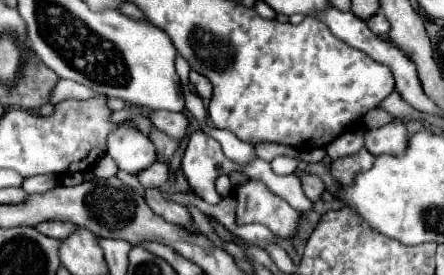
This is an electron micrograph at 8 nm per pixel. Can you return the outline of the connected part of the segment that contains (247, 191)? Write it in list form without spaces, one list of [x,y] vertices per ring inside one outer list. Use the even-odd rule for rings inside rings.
[[[249,181],[241,189],[233,189],[237,197],[237,225],[261,223],[275,235],[289,237],[297,229],[299,213],[279,195],[269,191],[261,181]]]

